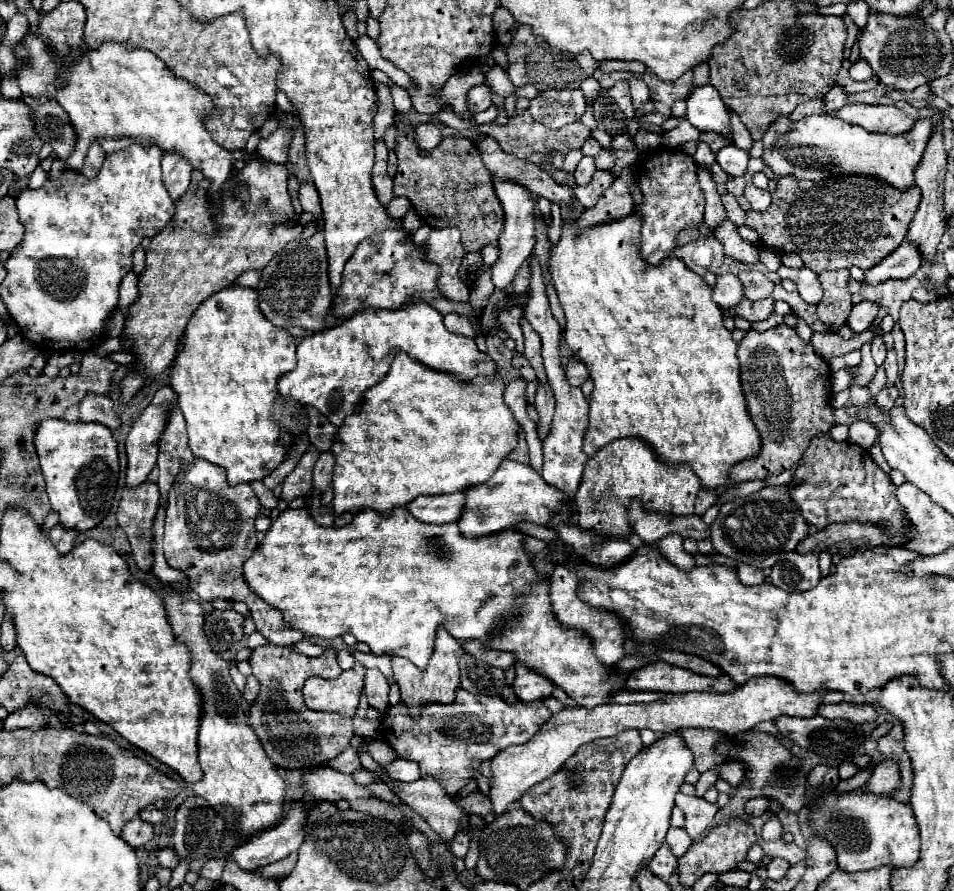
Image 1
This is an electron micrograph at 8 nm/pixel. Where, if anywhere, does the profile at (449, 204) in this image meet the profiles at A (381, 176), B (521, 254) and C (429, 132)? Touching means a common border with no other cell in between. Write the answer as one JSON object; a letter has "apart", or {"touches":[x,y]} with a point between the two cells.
{"A":{"touches":[392,188]},"B":{"touches":[502,207]},"C":{"touches":[418,142]}}

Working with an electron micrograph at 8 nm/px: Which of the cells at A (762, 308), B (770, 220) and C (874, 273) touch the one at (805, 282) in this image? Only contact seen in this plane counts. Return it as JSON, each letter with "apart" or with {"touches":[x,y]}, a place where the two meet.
{"A":"apart","B":{"touches":[811,269]},"C":"apart"}

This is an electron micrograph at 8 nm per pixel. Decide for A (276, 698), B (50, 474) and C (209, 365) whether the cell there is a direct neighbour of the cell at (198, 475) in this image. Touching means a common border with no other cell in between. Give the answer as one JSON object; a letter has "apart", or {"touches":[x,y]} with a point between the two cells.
{"A":{"touches":[277,645]},"B":"apart","C":{"touches":[224,471]}}

